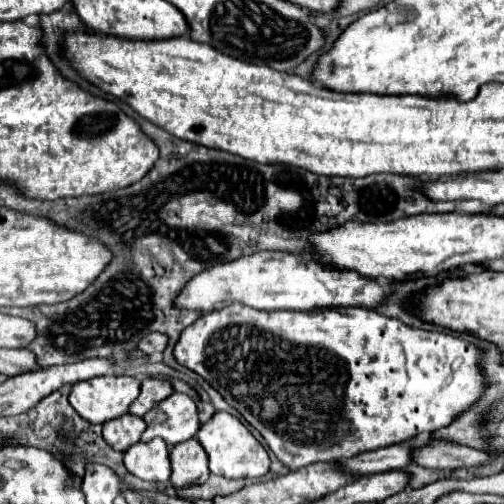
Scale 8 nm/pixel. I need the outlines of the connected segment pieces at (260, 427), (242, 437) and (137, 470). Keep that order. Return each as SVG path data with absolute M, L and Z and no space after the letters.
M228 306L226 310L218 310L214 314L204 314L200 316L192 326L188 326L180 340L174 346L174 358L180 366L200 374L214 390L222 394L222 398L234 406L250 426L254 426L266 440L268 448L278 456L280 462L284 462L288 468L298 470L302 466L308 466L312 462L336 462L342 458L350 458L360 452L392 446L406 442L418 434L432 434L438 428L450 424L450 420L464 412L472 402L476 402L482 392L484 392L484 378L480 374L480 350L466 340L444 334L444 332L428 332L428 330L418 330L410 328L404 322L396 318L386 318L378 314L376 310L362 310L354 306L340 306L340 308L330 308L330 310L318 310L318 312L298 312L298 310L250 310L250 306Z
M216 412L200 430L198 440L210 458L210 472L226 478L262 478L270 470L268 452L252 436L252 432L232 414Z
M162 438L138 442L124 452L124 466L130 474L148 482L166 482L170 478L168 446Z

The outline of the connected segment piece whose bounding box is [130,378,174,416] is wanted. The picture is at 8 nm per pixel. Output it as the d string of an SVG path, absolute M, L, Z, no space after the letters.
M142 378L140 396L134 400L134 406L130 406L130 414L144 416L148 410L152 410L158 402L168 398L172 392L174 388L166 378Z

